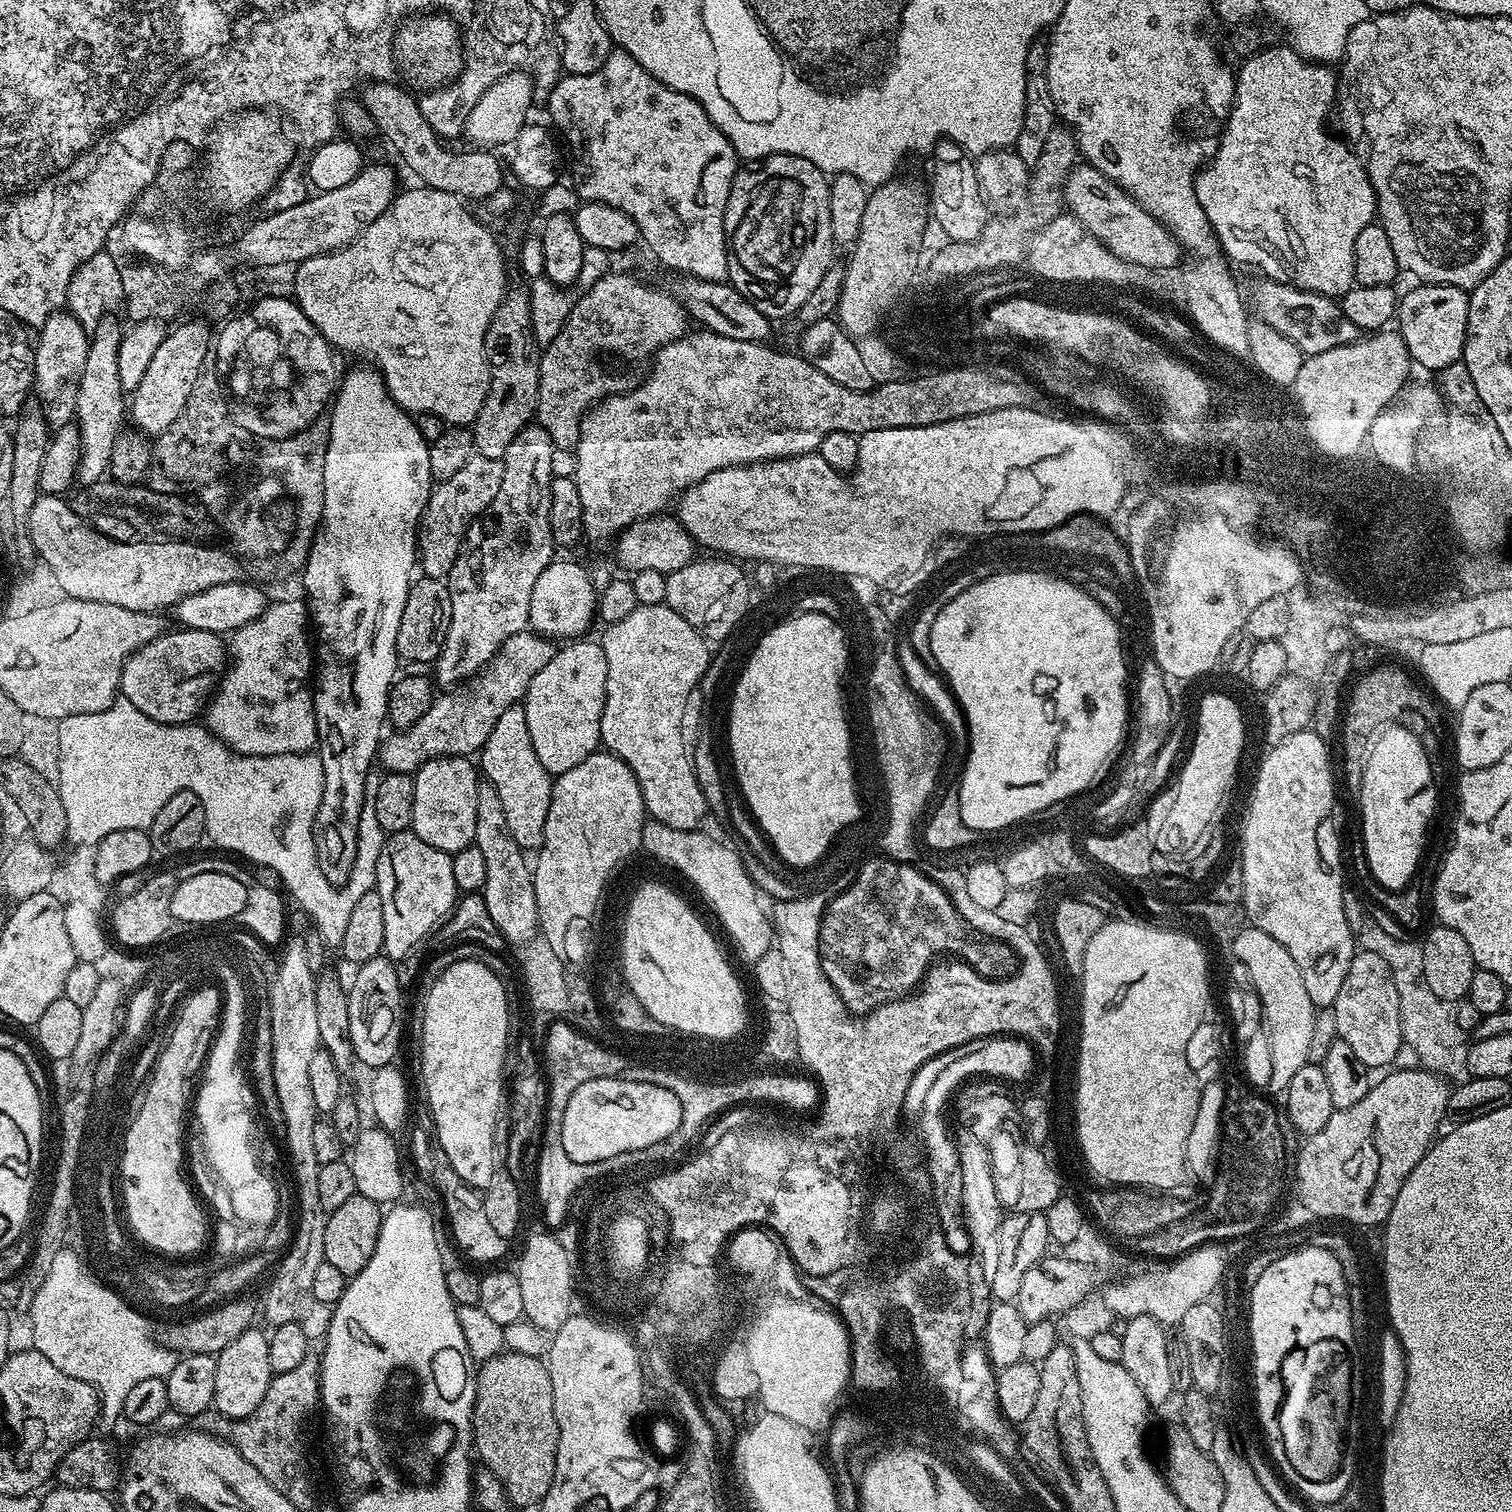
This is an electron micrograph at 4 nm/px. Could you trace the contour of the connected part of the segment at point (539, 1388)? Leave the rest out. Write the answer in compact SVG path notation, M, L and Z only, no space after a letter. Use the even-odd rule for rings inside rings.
M505 1350L500 1355L483 1361L475 1373L475 1378L476 1401L472 1407L472 1443L479 1463L501 1480L513 1505L539 1505L554 1482L555 1452L559 1444L559 1428L554 1418L547 1363L539 1356L527 1356Z

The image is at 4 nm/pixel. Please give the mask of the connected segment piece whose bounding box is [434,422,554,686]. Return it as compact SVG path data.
M529 422L520 431L518 438L514 438L514 442L506 446L506 454L502 458L502 490L498 490L494 502L490 502L480 519L468 527L458 558L446 578L450 594L450 626L446 630L446 642L442 646L440 657L434 665L434 680L437 685L460 686L471 680L473 676L483 672L484 667L498 655L506 638L529 627L530 594L534 594L534 582L538 582L538 574L542 574L542 570L546 570L546 566L554 559L549 492L553 479L550 470L553 451L550 434L546 434L546 430L542 430L542 426L535 422Z

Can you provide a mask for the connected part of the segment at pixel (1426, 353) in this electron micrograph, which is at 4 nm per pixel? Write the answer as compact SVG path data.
M1449 284L1415 285L1398 300L1398 331L1404 340L1409 357L1424 368L1441 370L1459 361L1464 355L1468 333L1469 293Z

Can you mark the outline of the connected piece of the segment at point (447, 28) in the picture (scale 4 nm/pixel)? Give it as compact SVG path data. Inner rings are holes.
M428 14L423 18L409 19L401 23L394 33L394 60L399 75L401 72L410 83L424 88L420 90L444 86L440 84L446 83L455 75L457 77L464 58L461 29L447 15Z

